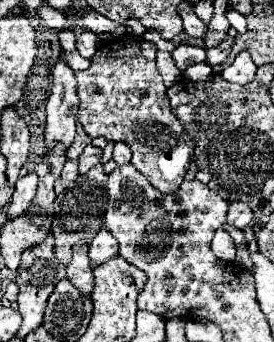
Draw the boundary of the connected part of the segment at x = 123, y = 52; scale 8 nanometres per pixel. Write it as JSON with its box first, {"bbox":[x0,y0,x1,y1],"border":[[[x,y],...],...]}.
{"bbox":[75,35,195,193],"border":[[[133,35],[101,43],[91,57],[91,67],[75,73],[79,95],[77,121],[91,139],[105,137],[113,143],[127,143],[133,153],[133,167],[161,193],[173,193],[183,183],[195,145],[171,111],[155,65],[155,53],[157,47],[153,43]]]}

